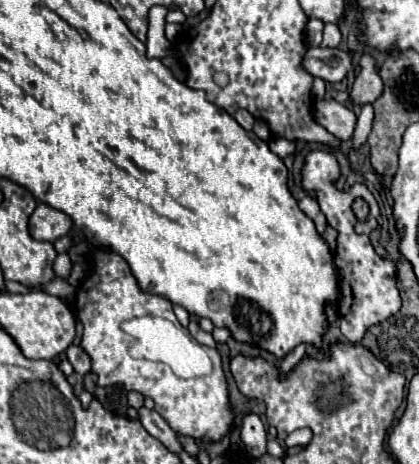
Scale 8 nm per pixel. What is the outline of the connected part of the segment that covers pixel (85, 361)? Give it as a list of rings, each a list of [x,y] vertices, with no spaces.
[[[71,344],[71,346],[65,350],[65,356],[67,356],[67,360],[71,362],[71,366],[75,368],[75,372],[79,372],[81,376],[85,376],[85,374],[91,372],[91,358],[87,356],[87,352],[85,352],[81,346]]]

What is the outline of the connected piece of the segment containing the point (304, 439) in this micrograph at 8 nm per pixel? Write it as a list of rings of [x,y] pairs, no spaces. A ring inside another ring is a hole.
[[[303,428],[303,430],[295,430],[285,438],[285,446],[293,448],[293,446],[305,446],[311,440],[311,430]]]

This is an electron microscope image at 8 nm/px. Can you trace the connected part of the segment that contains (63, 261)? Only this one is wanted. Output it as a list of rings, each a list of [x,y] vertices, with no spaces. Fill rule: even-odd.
[[[59,254],[57,260],[55,260],[55,264],[53,264],[53,268],[57,270],[57,272],[55,272],[57,276],[67,278],[67,276],[71,274],[71,260],[69,260],[69,256],[67,256],[67,254]]]

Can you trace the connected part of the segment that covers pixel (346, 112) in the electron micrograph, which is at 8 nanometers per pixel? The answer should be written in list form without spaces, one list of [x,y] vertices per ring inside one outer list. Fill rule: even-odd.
[[[321,100],[315,104],[315,120],[329,130],[335,138],[339,138],[341,142],[351,140],[355,126],[357,126],[357,116],[353,114],[353,110],[349,110],[347,106],[335,102],[335,100]]]

